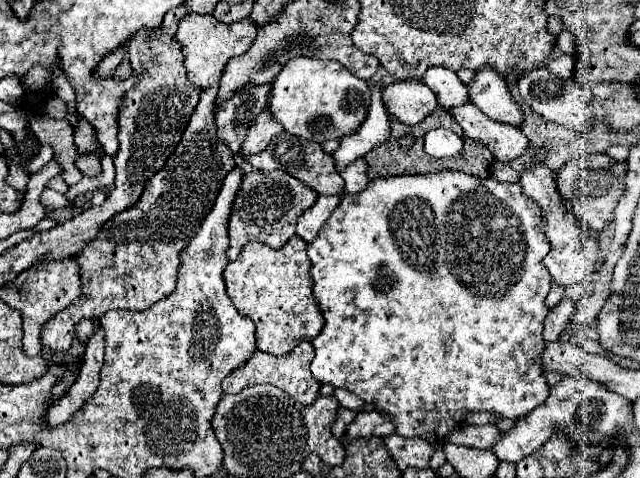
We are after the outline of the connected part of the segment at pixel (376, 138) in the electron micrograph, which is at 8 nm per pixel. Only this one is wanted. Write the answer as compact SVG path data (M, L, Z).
M373 83L369 85L369 89L371 89L371 107L369 107L367 119L363 121L363 125L359 127L355 135L343 137L339 149L333 153L337 173L390 137L389 117L383 105L383 95L381 95L383 89Z

